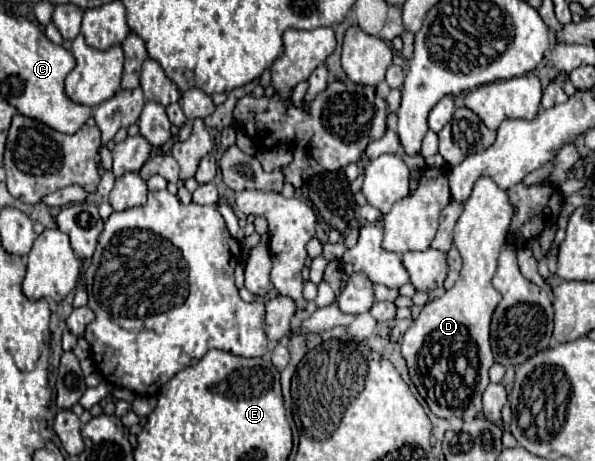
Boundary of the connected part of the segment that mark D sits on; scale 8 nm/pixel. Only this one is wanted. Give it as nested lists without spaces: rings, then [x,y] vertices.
[[[482,175],[474,183],[470,197],[464,201],[464,211],[454,227],[454,245],[464,261],[460,277],[440,299],[424,305],[418,319],[404,335],[402,355],[412,383],[438,417],[468,419],[482,411],[482,393],[490,383],[488,369],[494,365],[490,349],[490,319],[502,299],[492,285],[492,277],[512,217],[514,205],[510,203],[508,191]]]

